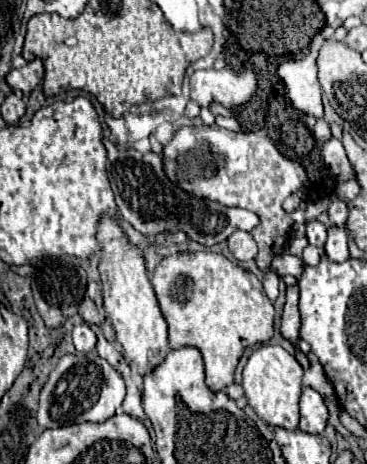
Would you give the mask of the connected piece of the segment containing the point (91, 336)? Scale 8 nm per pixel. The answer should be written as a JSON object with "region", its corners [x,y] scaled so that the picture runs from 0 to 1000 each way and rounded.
{"region":[[[237,696],[226,700],[210,700],[199,709],[199,739],[204,739],[204,752],[215,761],[243,761],[248,752],[259,752],[259,739],[264,739],[264,726],[259,718],[248,713],[248,705]]]}

